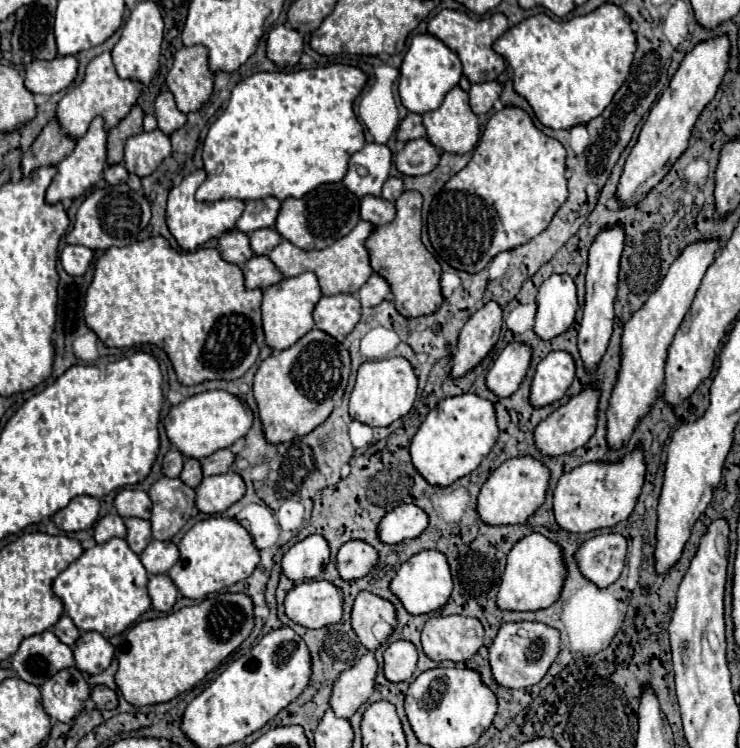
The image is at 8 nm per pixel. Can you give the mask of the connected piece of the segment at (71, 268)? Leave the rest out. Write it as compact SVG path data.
M66 245L64 251L62 251L62 255L60 255L64 271L68 275L74 275L74 277L84 275L88 271L92 259L94 259L92 249L84 247L84 245Z

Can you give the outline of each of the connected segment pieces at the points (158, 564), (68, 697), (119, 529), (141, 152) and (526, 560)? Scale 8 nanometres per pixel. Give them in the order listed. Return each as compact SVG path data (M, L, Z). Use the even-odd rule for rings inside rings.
M152 541L140 555L144 567L152 575L168 573L170 567L178 561L178 557L180 557L180 551L172 541Z
M68 667L56 673L40 687L40 691L42 691L42 705L46 713L64 723L72 721L84 709L84 703L90 699L88 677L76 667ZM56 685L62 687L64 691L62 697L56 695L54 691Z
M108 513L94 525L94 539L96 543L106 543L112 537L126 537L124 519L118 513Z
M162 131L134 135L124 147L124 167L138 177L150 175L172 153L170 137Z
M532 533L520 539L508 553L506 571L502 575L500 591L498 591L498 607L504 611L538 611L550 607L562 591L562 583L566 579L566 563L562 547L540 535Z

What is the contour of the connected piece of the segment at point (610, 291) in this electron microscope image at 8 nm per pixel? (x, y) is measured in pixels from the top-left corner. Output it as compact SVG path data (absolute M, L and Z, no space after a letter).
M610 225L600 229L588 249L588 271L586 271L586 307L584 319L578 329L578 349L582 361L586 363L588 371L596 369L596 363L606 353L610 335L612 335L612 321L614 321L614 299L616 299L616 283L620 271L620 255L624 249L624 227Z

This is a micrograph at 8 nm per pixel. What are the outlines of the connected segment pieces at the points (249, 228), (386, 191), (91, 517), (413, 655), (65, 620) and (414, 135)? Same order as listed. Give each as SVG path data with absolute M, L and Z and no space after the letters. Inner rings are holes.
M264 197L256 201L246 201L246 209L238 219L236 227L242 233L252 233L262 227L272 227L280 211L280 201L276 197Z
M390 177L386 183L384 183L384 189L382 189L382 197L388 199L388 201L396 201L404 191L404 183L400 177Z
M78 495L68 503L68 507L60 509L52 517L52 521L62 531L76 533L82 529L90 529L98 521L98 513L100 513L98 499L94 499L90 495Z
M394 641L384 651L384 675L392 683L408 681L416 669L418 651L410 641Z
M64 613L62 617L60 617L60 621L52 627L52 631L60 637L60 641L62 643L66 643L66 645L74 645L76 643L76 639L80 637L80 631L78 631L78 627L72 623L72 619Z
M410 113L404 117L404 121L400 123L398 127L398 133L396 133L398 141L406 143L410 139L418 139L418 137L426 137L426 129L422 125L422 115L418 113Z

